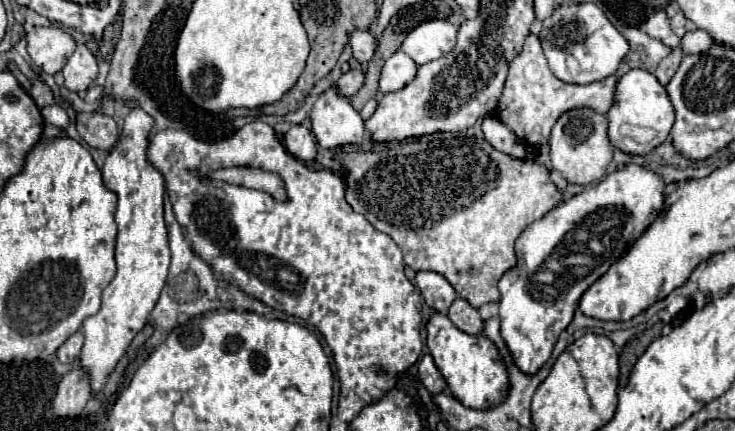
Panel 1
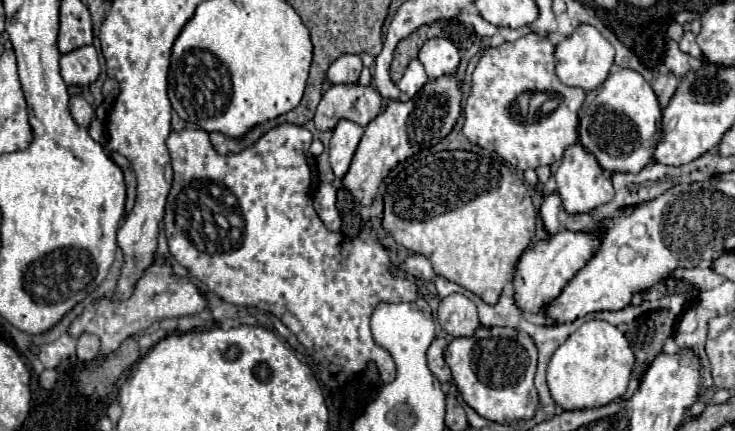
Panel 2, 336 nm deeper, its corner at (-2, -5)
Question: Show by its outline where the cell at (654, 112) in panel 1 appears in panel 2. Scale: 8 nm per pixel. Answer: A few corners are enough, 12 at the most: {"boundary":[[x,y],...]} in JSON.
{"boundary":[[634,69],[586,93],[580,145],[604,171],[650,163],[662,109]]}

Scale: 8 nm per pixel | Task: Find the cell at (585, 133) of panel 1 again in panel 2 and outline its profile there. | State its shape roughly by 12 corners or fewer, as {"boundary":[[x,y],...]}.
{"boundary":[[582,145],[554,173],[564,209],[590,213],[612,201],[610,175]]}

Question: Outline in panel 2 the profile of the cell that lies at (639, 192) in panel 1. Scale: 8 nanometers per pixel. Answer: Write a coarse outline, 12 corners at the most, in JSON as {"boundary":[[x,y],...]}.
{"boundary":[[560,231],[514,273],[520,309],[538,313],[586,265],[594,233]]}

